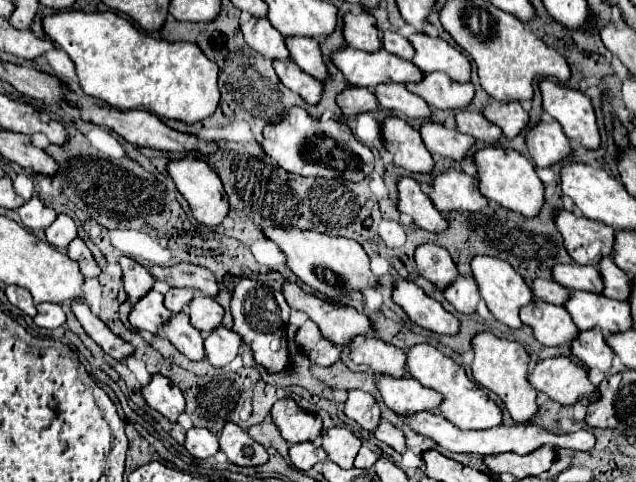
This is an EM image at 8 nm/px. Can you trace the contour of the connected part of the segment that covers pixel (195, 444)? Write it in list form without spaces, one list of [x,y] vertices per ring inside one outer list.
[[[189,429],[185,439],[187,451],[197,459],[207,459],[219,451],[219,439],[209,429]]]

